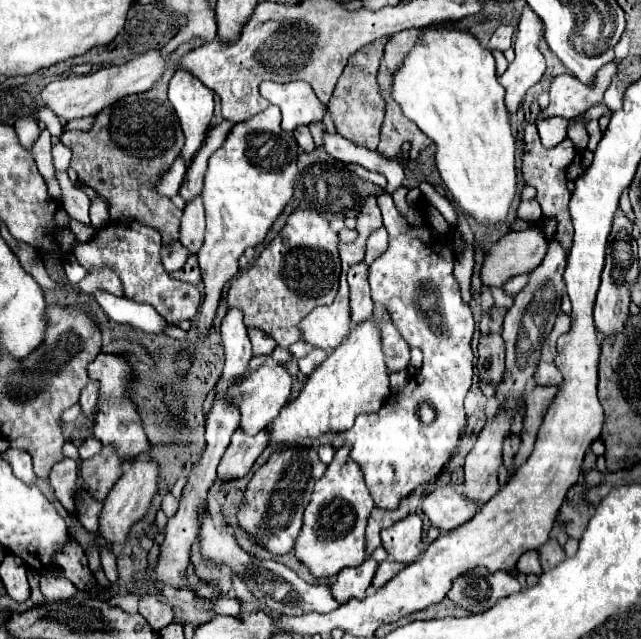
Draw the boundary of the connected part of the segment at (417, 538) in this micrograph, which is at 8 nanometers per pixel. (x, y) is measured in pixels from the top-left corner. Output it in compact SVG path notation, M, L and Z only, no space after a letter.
M418 514L406 516L404 520L396 522L394 526L382 532L382 546L386 548L388 556L398 562L410 564L418 560L422 550L422 518Z

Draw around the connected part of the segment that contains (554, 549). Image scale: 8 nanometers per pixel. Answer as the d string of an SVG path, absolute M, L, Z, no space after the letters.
M550 538L546 544L542 544L538 548L538 554L540 554L540 564L542 564L542 570L548 570L552 568L554 564L558 564L560 560L564 560L564 552L558 544L558 540Z

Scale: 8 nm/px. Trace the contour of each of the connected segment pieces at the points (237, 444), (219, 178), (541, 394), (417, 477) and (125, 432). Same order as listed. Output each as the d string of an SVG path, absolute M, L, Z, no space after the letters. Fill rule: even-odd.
M238 428L220 460L218 476L224 480L246 476L256 458L264 452L266 444L268 444L268 430L262 430L256 436L248 436L244 434L242 428Z
M276 106L238 122L230 130L224 146L212 154L202 188L206 208L206 240L196 254L206 292L198 320L202 334L212 326L224 284L238 272L238 258L246 248L264 242L274 220L292 200L294 184L300 174L298 156L298 144L294 140L288 142L288 132L280 128L280 110Z
M536 386L528 396L526 396L526 416L524 416L524 428L522 428L522 446L514 458L514 468L522 466L526 458L530 456L534 448L534 440L538 436L540 424L558 392L558 386Z
M390 194L378 196L378 206L382 210L382 218L390 234L390 242L388 242L388 250L370 264L372 300L378 302L390 314L392 322L396 324L404 340L408 344L418 346L424 352L424 364L420 372L410 378L408 386L402 392L388 398L376 414L356 416L356 422L350 430L342 434L334 434L334 436L338 440L350 440L352 444L350 458L360 464L374 504L390 510L398 506L402 496L408 496L418 486L434 480L442 472L442 468L450 462L454 450L458 448L458 436L466 422L464 398L472 384L472 358L474 356L472 356L470 342L474 334L474 318L472 318L468 304L464 304L464 300L460 298L460 286L452 276L454 252L450 250L448 238L434 232L428 224L424 224L422 228L408 226L406 220L396 210ZM426 294L436 296L432 310L420 306L420 298Z
M102 352L88 366L88 376L100 380L100 398L98 398L100 414L98 414L98 420L94 422L94 436L102 442L102 446L110 446L120 456L122 462L134 460L140 454L146 454L152 450L152 444L148 442L148 438L142 430L140 416L128 398L128 390L126 390L128 374L130 374L130 368L128 368L126 360L118 354Z

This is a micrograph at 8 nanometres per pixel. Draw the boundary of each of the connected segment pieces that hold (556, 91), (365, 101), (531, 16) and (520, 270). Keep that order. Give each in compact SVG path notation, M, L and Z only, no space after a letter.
M612 60L610 64L602 66L598 70L598 74L594 76L592 84L582 84L572 74L556 76L550 86L550 106L546 110L542 110L538 120L546 118L546 116L572 118L580 112L586 112L590 106L602 102L602 96L604 96L606 88L610 86L612 78L618 74L620 66L622 66L620 60Z
M382 37L372 44L366 44L364 48L360 48L360 52L354 52L354 56L348 58L348 64L336 84L332 100L328 102L338 134L370 150L376 150L378 146L378 136L380 136L380 128L386 112L386 102L380 96L380 88L378 88L378 68L384 56L384 44L388 39L388 37Z
M524 6L514 42L516 58L508 66L508 70L500 76L500 84L506 88L506 108L510 112L518 108L526 90L532 88L544 76L546 60L538 50L542 28L544 26L540 18L528 6Z
M540 226L506 234L484 260L480 272L484 284L502 286L512 276L530 274L542 262L546 250L548 240Z

